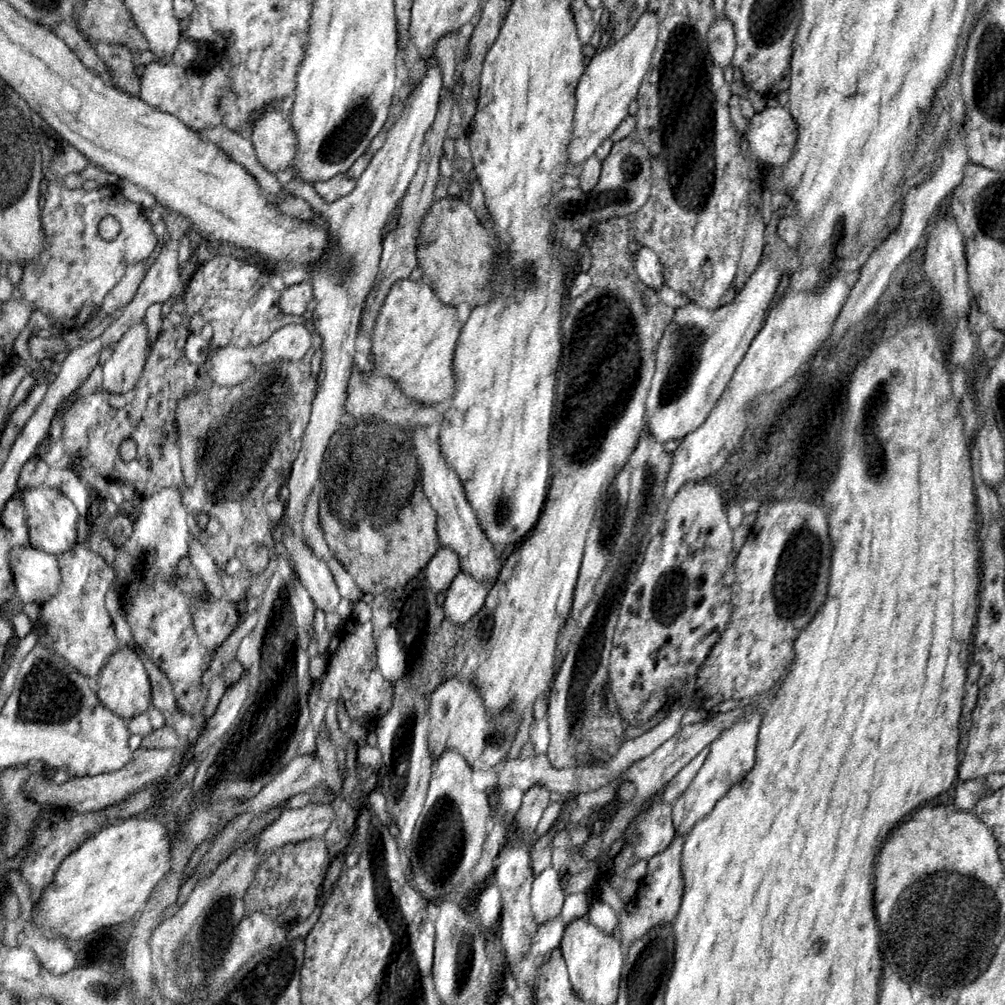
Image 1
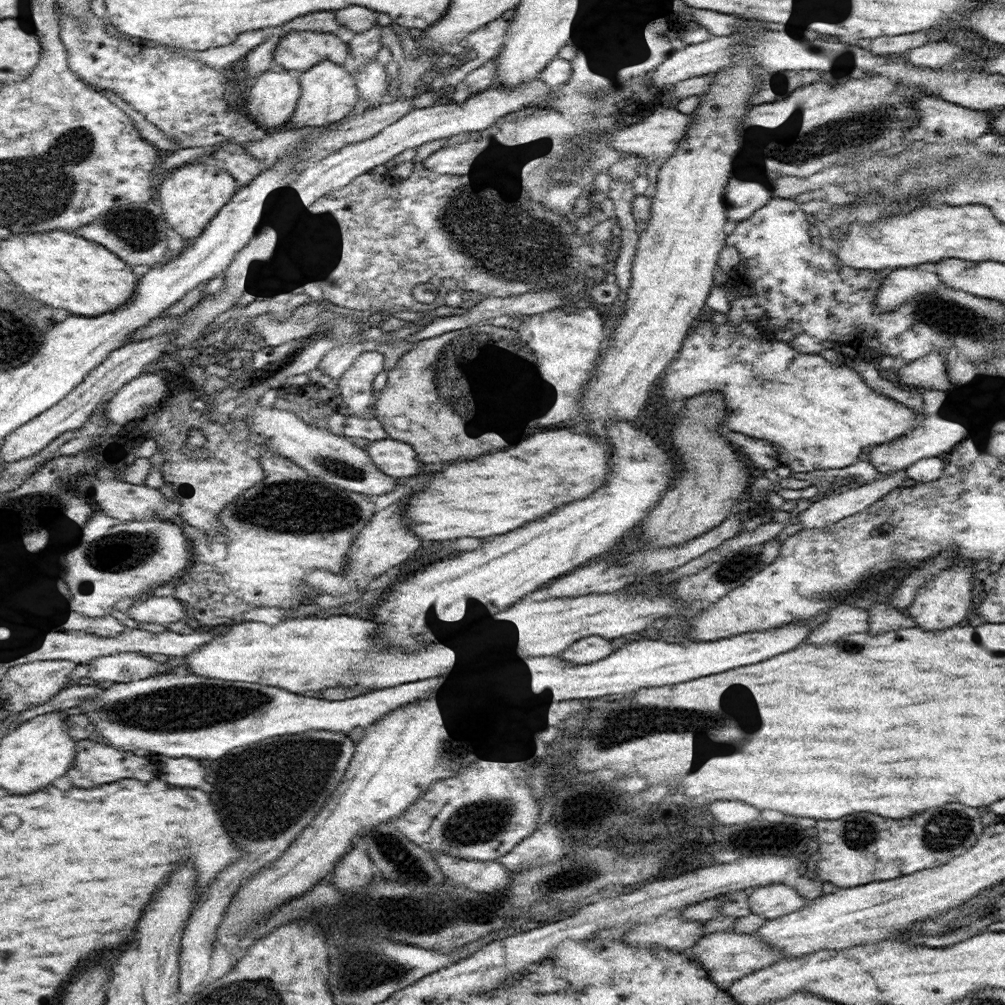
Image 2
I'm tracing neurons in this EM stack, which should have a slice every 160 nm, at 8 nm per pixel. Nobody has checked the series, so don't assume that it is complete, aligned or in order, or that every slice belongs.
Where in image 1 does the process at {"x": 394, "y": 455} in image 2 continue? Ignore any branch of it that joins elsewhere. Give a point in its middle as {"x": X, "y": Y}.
{"x": 440, "y": 571}

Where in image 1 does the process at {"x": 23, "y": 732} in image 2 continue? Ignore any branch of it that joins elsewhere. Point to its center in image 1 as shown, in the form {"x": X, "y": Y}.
{"x": 595, "y": 965}

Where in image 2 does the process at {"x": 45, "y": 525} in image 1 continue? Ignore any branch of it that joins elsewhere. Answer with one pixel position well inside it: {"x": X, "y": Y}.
{"x": 328, "y": 92}

